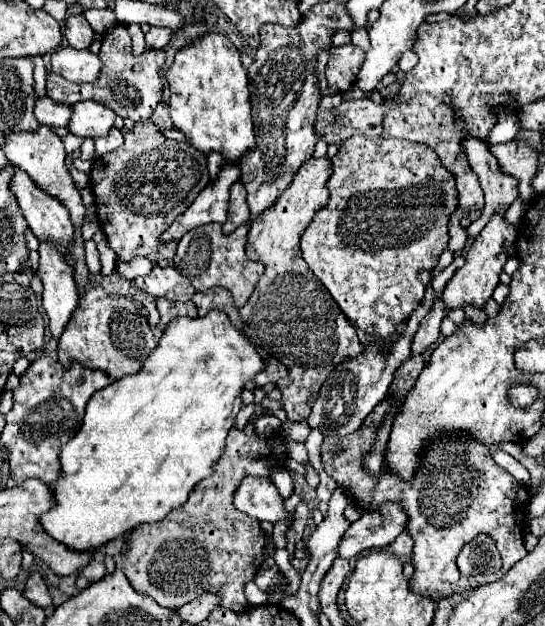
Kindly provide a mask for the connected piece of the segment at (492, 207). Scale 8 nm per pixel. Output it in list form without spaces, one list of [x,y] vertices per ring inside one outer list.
[[[465,137],[463,151],[471,169],[481,181],[481,189],[485,191],[483,215],[465,227],[469,237],[477,237],[479,231],[487,225],[487,219],[493,215],[493,211],[507,209],[519,197],[519,179],[501,173],[497,160],[491,153],[491,145],[485,139]]]

